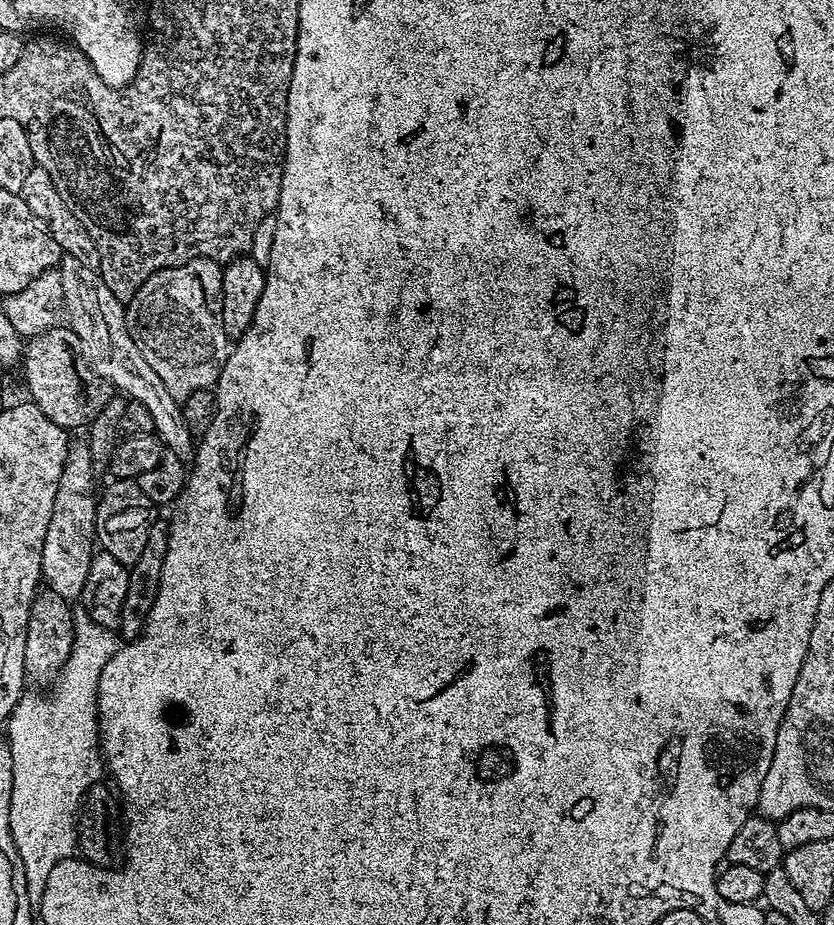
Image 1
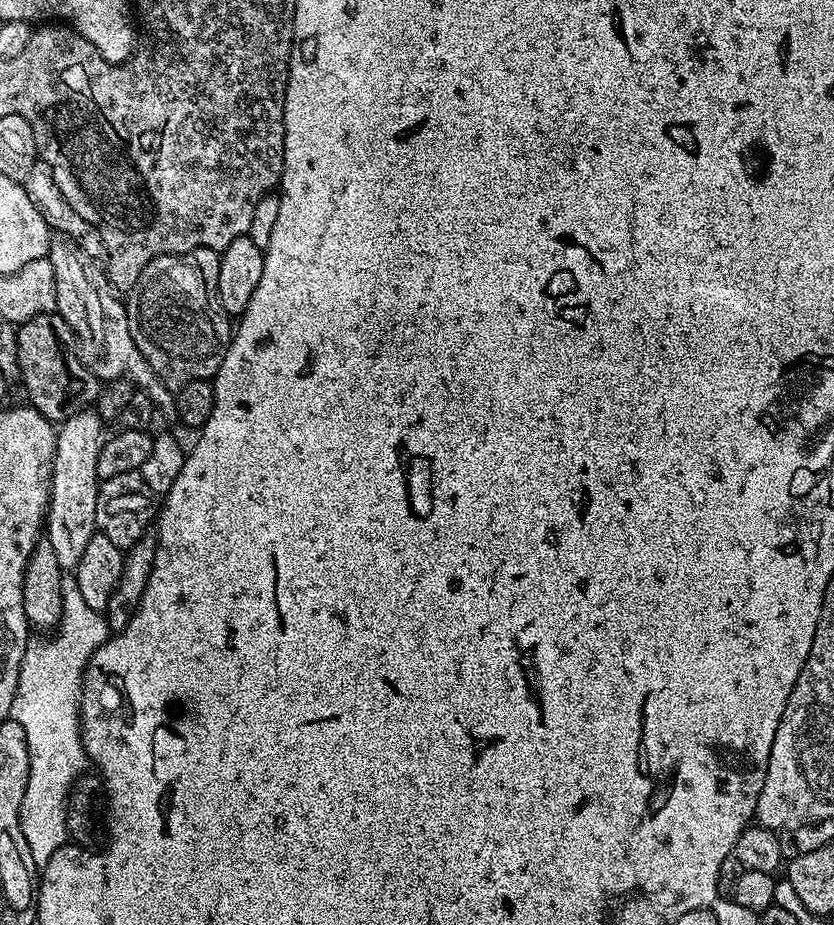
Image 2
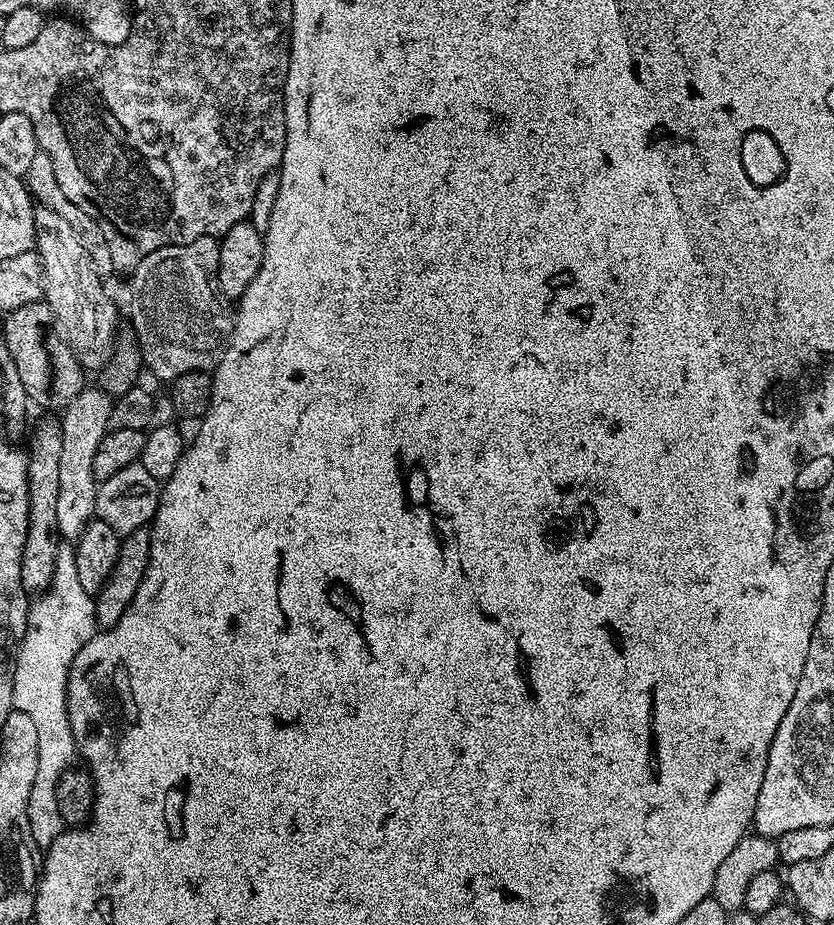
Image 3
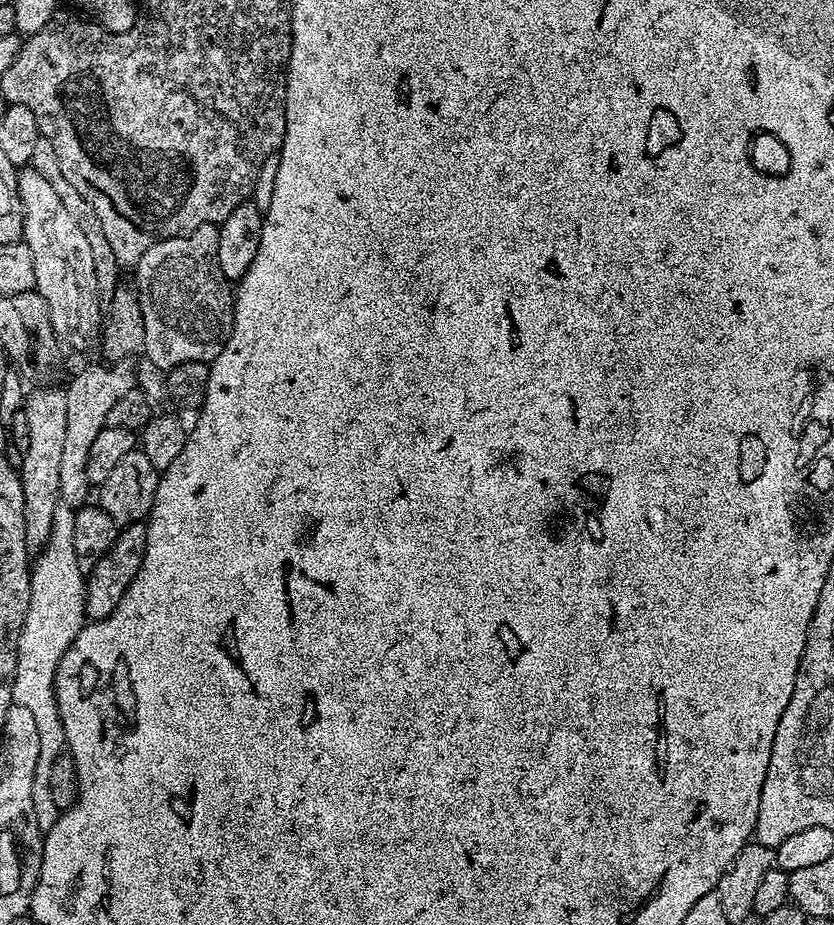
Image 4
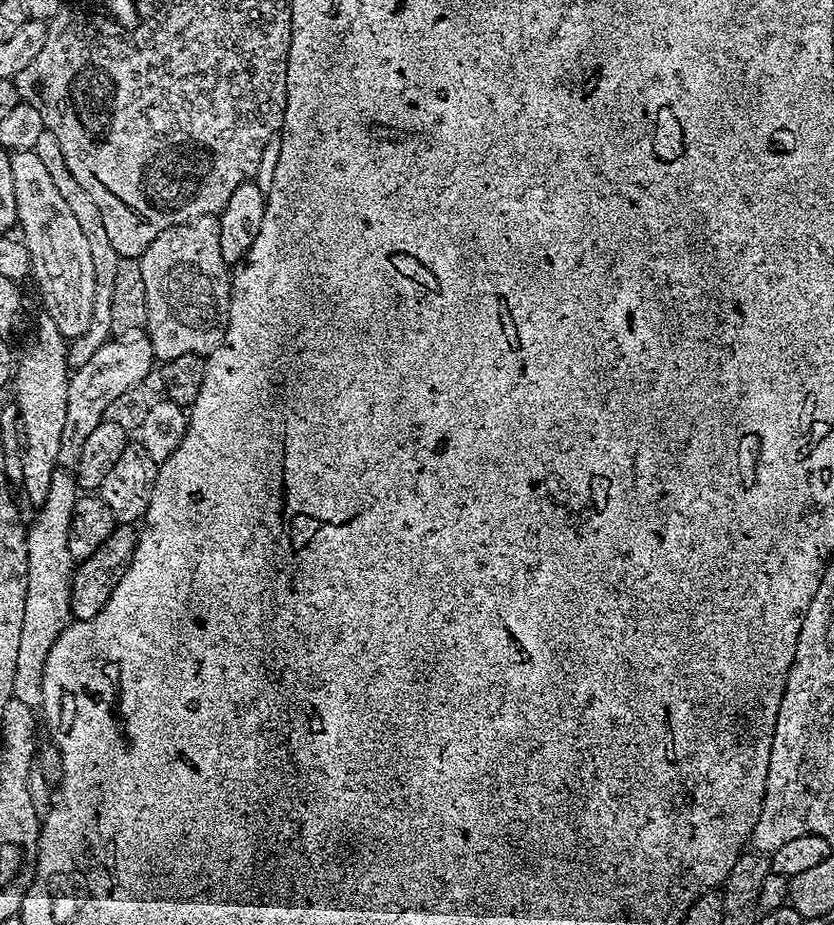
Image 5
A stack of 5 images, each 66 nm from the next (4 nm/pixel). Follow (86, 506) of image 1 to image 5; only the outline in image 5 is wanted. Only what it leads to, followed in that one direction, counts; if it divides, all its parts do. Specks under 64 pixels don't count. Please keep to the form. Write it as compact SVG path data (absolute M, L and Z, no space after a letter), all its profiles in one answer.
M133 330L131 332L121 332L115 338L109 338L91 355L90 360L82 367L75 369L68 377L68 405L66 406L66 426L62 430L62 446L58 446L59 467L64 470L75 469L78 462L78 454L82 454L82 445L86 442L87 436L94 431L94 426L103 422L106 414L106 406L131 388L141 387L145 383L144 379L154 372L154 357L152 346L147 331Z

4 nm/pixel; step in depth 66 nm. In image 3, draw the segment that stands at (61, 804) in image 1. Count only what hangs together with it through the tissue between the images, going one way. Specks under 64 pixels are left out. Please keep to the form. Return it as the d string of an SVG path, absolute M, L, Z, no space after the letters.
M61 546L50 586L31 601L28 629L18 641L12 665L13 709L27 714L38 730L38 774L34 774L34 786L28 799L28 821L30 834L34 834L34 842L40 850L48 849L65 827L58 812L55 788L63 772L73 767L78 756L68 717L68 668L78 650L82 650L82 646L97 631L93 593L87 592L78 578L75 551L71 547Z

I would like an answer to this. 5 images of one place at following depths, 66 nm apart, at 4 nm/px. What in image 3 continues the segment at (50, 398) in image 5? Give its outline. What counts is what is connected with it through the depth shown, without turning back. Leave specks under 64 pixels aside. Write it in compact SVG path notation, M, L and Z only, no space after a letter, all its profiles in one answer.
M55 419L44 420L32 432L32 441L26 444L28 458L28 529L26 546L22 546L22 586L29 594L45 592L50 586L57 552L62 546L62 537L58 530L58 465L62 455L62 430Z

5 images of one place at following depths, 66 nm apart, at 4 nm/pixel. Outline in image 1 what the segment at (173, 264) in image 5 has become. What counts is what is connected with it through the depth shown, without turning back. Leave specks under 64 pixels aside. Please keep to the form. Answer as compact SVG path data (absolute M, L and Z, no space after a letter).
M199 256L150 274L127 301L126 319L138 350L142 350L142 358L150 362L154 374L162 378L166 390L170 390L176 400L182 402L190 398L194 390L215 389L230 351L230 341L222 326L222 268L216 261Z

